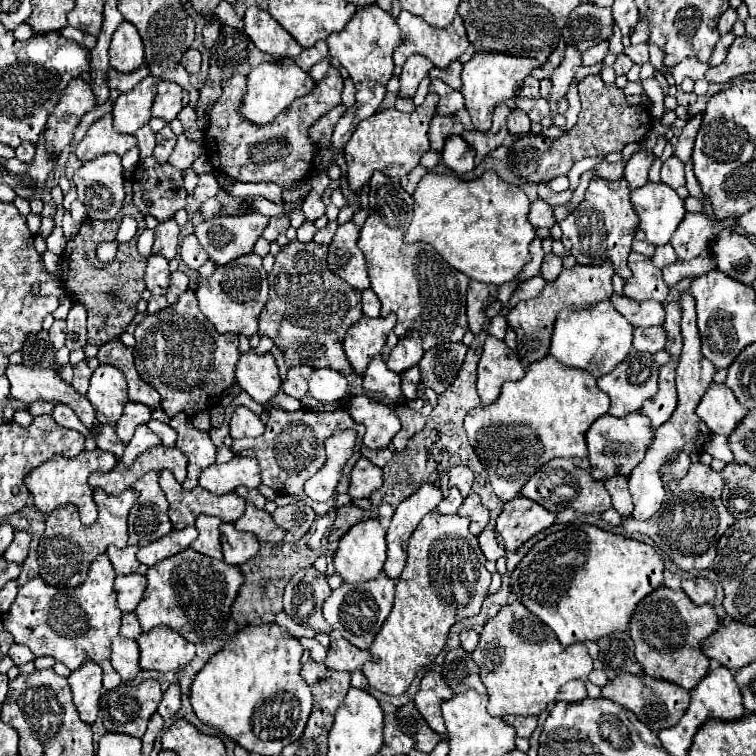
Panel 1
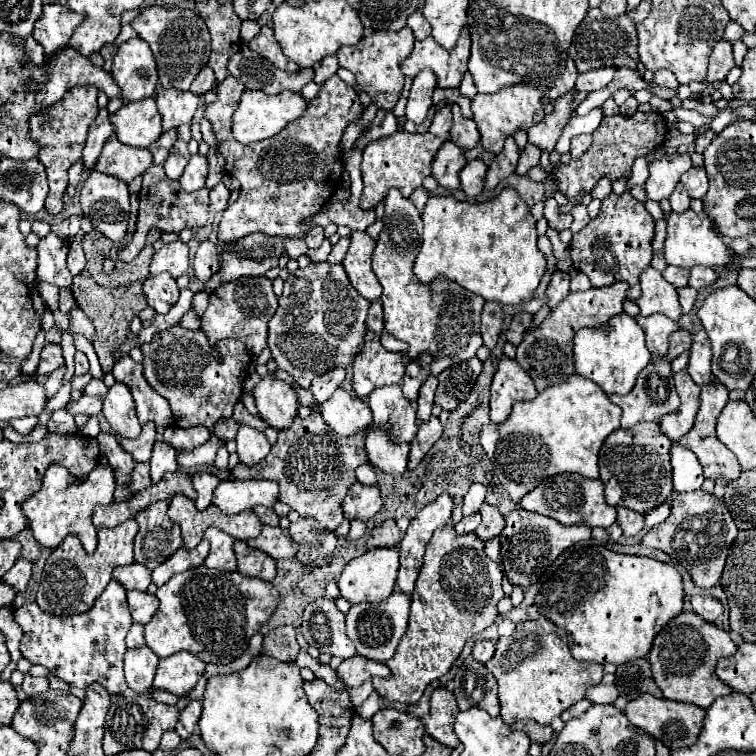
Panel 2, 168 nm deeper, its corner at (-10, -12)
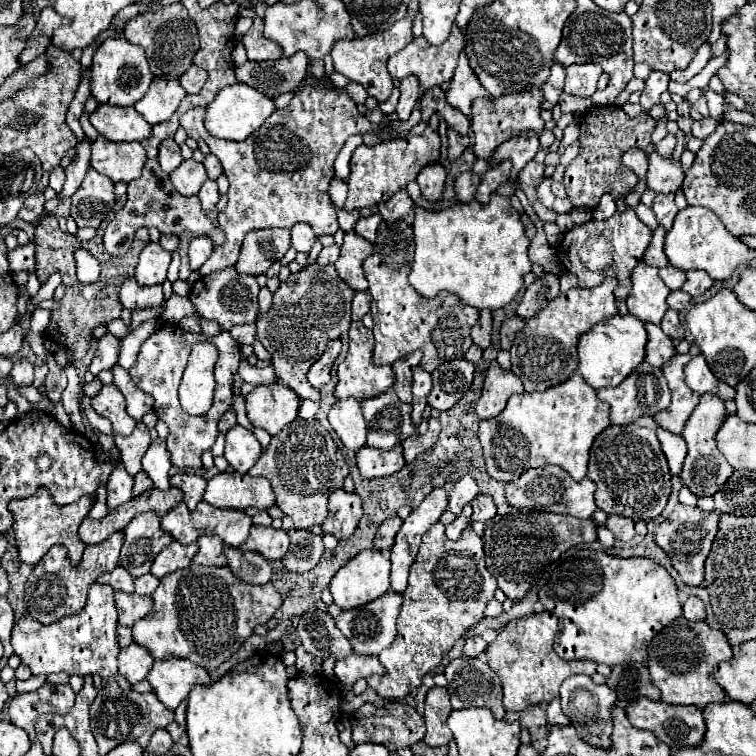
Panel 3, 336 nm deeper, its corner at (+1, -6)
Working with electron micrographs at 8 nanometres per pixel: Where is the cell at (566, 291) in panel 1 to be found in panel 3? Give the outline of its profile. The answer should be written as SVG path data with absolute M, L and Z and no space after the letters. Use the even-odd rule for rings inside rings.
M606 278L596 288L574 288L558 298L554 298L538 318L530 318L516 334L510 356L512 356L512 372L522 380L526 392L544 392L556 384L566 382L578 368L578 340L584 332L588 332L594 324L608 316L616 316L616 300L614 288L616 278Z

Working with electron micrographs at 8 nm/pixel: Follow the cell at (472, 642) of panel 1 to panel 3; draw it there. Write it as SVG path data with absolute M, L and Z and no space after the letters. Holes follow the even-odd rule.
M472 636L472 638L468 638L466 640L466 646L464 646L464 654L468 656L468 658L478 658L484 650L486 650L486 642L480 638L480 636Z

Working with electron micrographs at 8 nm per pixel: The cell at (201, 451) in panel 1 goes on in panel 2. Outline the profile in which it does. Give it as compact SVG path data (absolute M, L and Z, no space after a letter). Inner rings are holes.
M203 470L203 472L193 474L193 486L195 486L197 494L199 494L195 504L197 504L199 510L203 510L203 508L207 508L211 504L211 496L213 496L213 490L215 490L217 484L219 484L219 478L213 472Z

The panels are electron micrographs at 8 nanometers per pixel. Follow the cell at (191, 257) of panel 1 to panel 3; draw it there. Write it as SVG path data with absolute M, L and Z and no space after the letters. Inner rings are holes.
M204 234L204 236L196 236L196 238L192 238L192 242L190 242L190 250L188 250L192 270L198 270L198 268L210 258L212 250L214 250L214 244L212 244L212 240L210 240L206 234Z

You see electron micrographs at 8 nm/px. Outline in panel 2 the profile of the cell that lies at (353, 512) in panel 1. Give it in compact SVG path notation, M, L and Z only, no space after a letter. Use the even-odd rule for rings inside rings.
M385 520L383 524L377 524L367 540L367 548L375 546L397 546L401 540L401 534L395 526L395 520Z

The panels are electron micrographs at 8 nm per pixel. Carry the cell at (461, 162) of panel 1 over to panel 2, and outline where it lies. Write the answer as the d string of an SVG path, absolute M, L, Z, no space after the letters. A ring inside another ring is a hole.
M475 158L475 160L469 160L465 164L465 168L459 172L459 178L461 178L461 190L469 196L469 198L475 198L477 194L481 194L483 190L483 184L485 184L485 162Z

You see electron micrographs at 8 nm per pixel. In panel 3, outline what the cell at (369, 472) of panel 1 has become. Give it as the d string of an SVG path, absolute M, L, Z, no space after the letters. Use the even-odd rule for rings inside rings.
M342 488L334 490L328 500L328 516L322 522L322 532L336 536L336 540L348 538L354 534L362 518L362 500L356 492L348 494Z

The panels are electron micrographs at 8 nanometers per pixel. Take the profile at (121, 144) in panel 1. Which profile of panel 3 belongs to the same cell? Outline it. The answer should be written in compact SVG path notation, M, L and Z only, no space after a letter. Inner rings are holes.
M102 136L92 144L90 166L116 182L140 178L146 162L146 150L140 142L110 142Z

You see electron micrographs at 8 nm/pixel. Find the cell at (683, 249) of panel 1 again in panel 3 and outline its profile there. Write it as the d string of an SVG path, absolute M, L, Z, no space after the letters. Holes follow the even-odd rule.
M690 270L690 272L686 272L686 276L688 276L688 280L684 282L682 290L688 292L692 298L698 298L698 296L706 294L714 284L712 278L708 278L702 270Z

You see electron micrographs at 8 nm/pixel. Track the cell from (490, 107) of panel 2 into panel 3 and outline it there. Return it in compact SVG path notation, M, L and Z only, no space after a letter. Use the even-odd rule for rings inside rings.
M540 90L524 92L524 94L508 94L498 100L480 100L472 104L472 132L474 132L474 154L478 158L490 158L490 154L508 138L514 138L526 130L542 134L544 120L540 118L542 94Z

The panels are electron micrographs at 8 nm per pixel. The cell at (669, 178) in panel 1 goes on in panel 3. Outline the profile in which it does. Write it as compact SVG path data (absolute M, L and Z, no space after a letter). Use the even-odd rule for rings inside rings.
M658 194L656 200L654 200L654 206L652 206L660 226L664 230L670 230L672 228L672 222L674 222L674 216L678 212L676 204L674 204L674 196L672 194Z

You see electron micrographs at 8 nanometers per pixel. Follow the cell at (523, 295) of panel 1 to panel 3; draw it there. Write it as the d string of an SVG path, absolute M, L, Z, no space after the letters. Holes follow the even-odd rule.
M512 316L512 318L506 318L502 328L500 328L500 344L502 344L502 350L510 350L512 348L512 340L516 336L518 330L524 328L524 320L518 318L518 316Z

